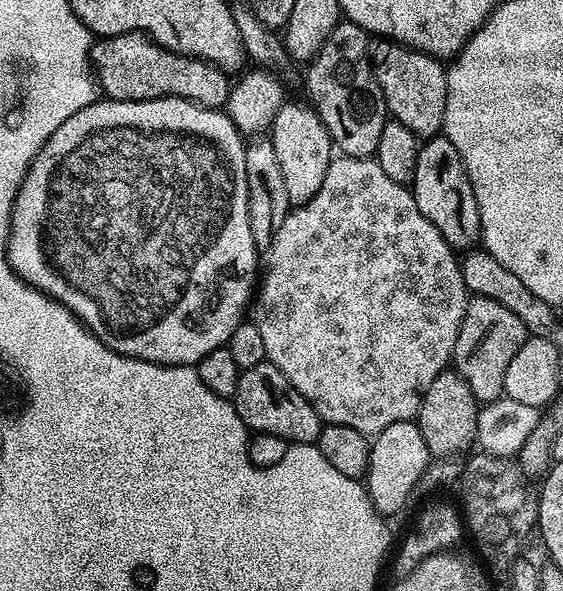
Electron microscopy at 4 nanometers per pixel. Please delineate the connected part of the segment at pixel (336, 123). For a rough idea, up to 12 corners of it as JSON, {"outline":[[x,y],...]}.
{"outline":[[339,21],[306,94],[348,158],[377,155],[388,120],[372,38]]}

